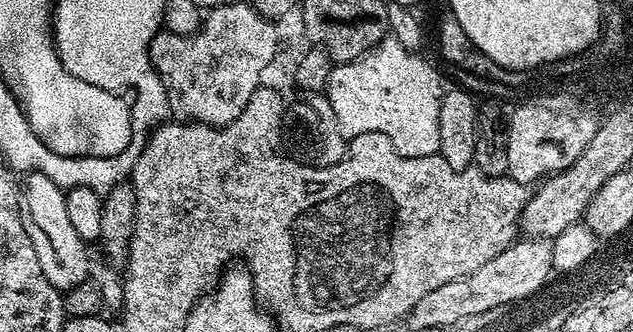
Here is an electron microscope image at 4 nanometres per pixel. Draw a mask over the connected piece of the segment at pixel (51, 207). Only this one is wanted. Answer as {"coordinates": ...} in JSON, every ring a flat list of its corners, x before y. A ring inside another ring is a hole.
{"coordinates":[[39,170,29,171,25,178,18,196,18,211,24,232,28,232,32,248,36,248,36,260,40,260,44,276,48,276,48,284,63,292,70,291,91,277,90,254,86,251,89,250,88,244,76,236,76,228,72,228,68,208,64,204,66,190,48,180,48,176]]}

